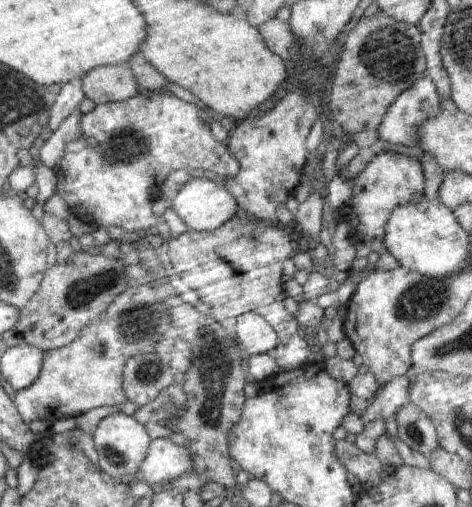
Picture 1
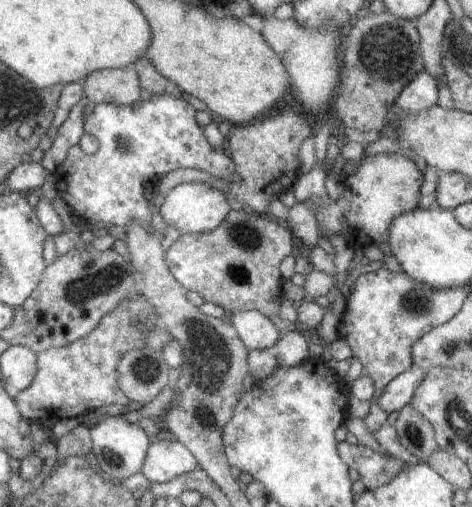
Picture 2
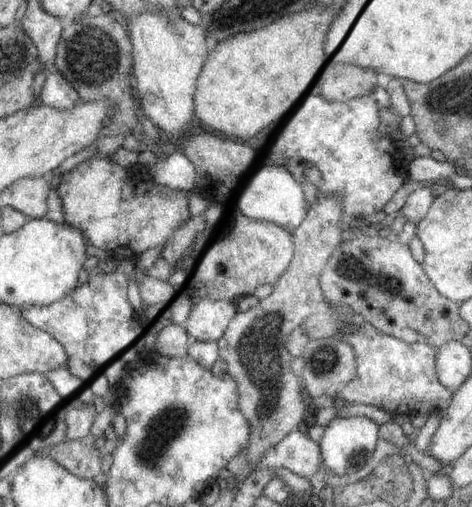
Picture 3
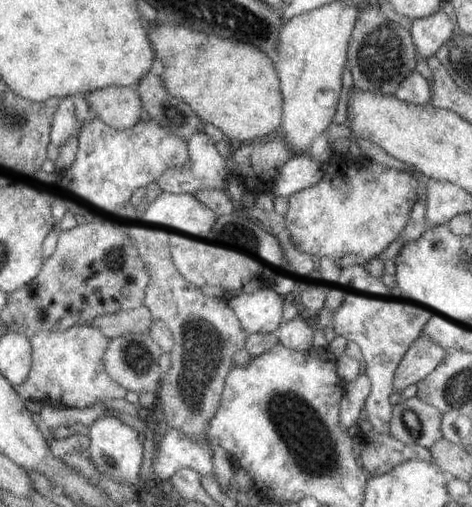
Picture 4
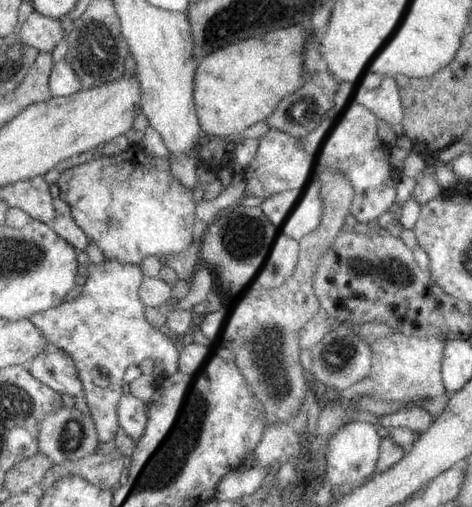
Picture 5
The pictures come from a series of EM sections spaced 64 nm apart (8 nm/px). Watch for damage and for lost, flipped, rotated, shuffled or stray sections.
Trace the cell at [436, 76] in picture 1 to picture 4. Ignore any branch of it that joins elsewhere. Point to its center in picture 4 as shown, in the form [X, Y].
[428, 35]

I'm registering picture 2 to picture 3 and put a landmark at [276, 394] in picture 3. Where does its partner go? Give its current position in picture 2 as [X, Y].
[188, 400]

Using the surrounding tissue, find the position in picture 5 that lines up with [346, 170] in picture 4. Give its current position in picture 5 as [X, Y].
[129, 164]

